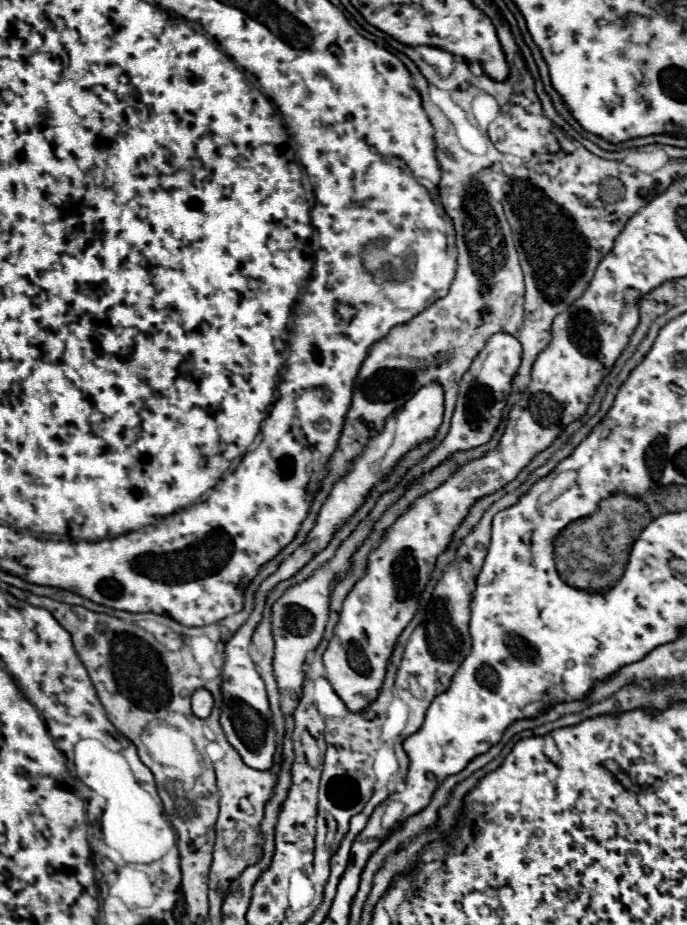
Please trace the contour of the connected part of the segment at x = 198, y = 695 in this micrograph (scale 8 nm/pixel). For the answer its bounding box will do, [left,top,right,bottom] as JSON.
[192,689,214,719]

